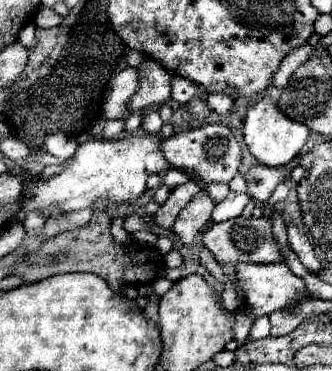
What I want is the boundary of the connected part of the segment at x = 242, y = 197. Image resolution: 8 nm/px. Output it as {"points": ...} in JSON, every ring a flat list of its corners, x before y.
{"points":[[229,192,229,196,221,204,215,206,213,216,211,216,213,222,223,222,223,220,231,220,231,218,241,216,247,202,249,202,249,194,245,194,245,192]]}

